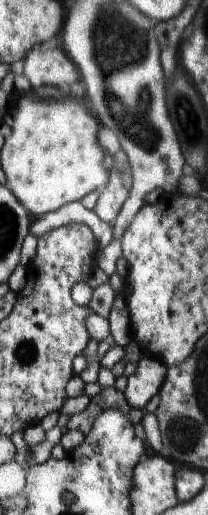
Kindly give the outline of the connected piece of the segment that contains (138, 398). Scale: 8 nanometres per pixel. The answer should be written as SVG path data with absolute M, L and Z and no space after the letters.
M143 355L137 371L128 377L124 398L127 405L144 410L153 395L157 394L164 382L167 367L155 356Z

